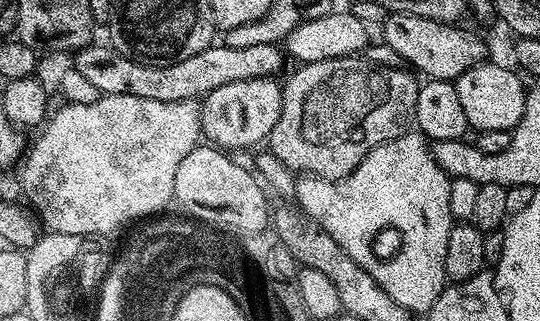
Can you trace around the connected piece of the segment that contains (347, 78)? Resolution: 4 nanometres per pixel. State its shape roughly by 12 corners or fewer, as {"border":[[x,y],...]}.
{"border":[[363,57],[296,66],[269,150],[344,179],[406,135],[421,83]]}

